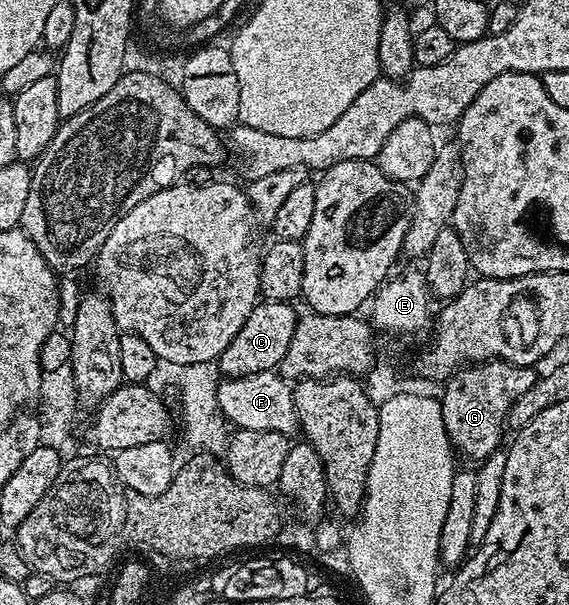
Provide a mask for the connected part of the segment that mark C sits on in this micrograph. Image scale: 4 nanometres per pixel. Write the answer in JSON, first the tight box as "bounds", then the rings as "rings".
{"bounds":[218,301,298,378],"rings":[[[257,301],[256,307],[250,312],[250,316],[242,328],[238,328],[238,334],[220,354],[218,367],[224,378],[241,378],[267,370],[275,371],[280,362],[286,356],[286,348],[290,346],[290,336],[294,334],[298,311],[295,305],[287,302]]]}

